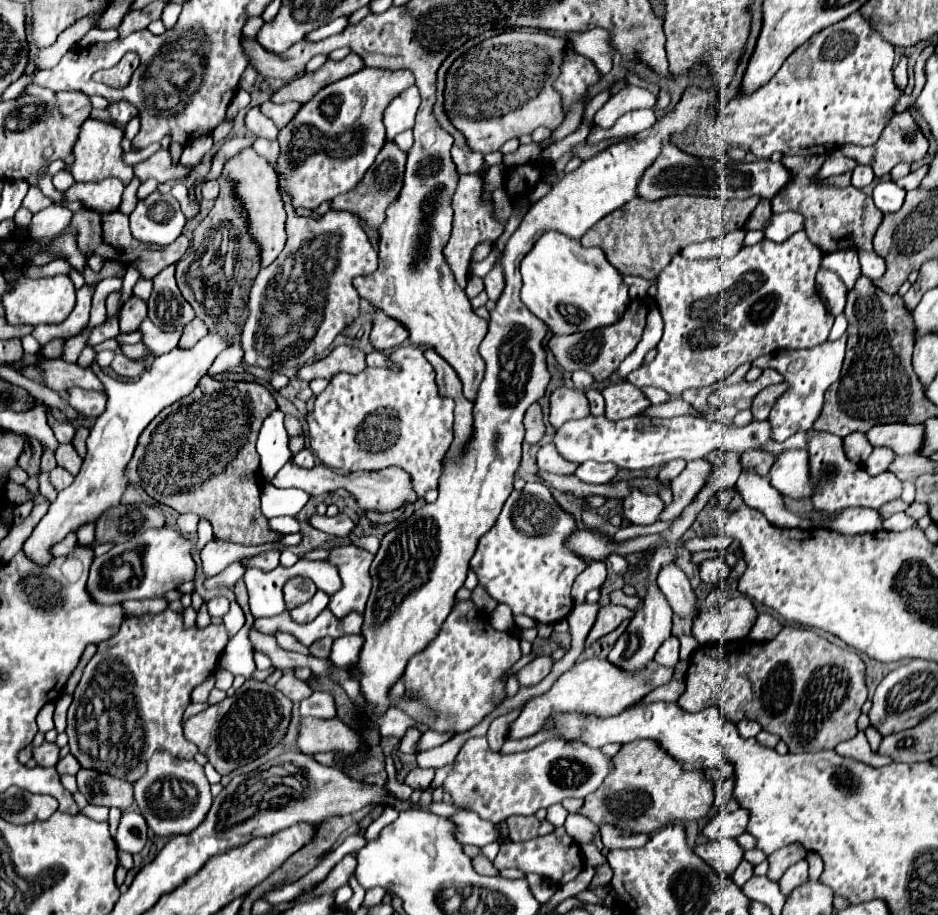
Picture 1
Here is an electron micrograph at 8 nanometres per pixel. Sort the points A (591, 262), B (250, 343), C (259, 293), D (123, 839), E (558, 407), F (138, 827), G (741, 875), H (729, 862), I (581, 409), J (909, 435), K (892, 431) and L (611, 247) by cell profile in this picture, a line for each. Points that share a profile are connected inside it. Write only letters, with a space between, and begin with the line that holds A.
A
B C
D F
E I
G
H
J K
L

